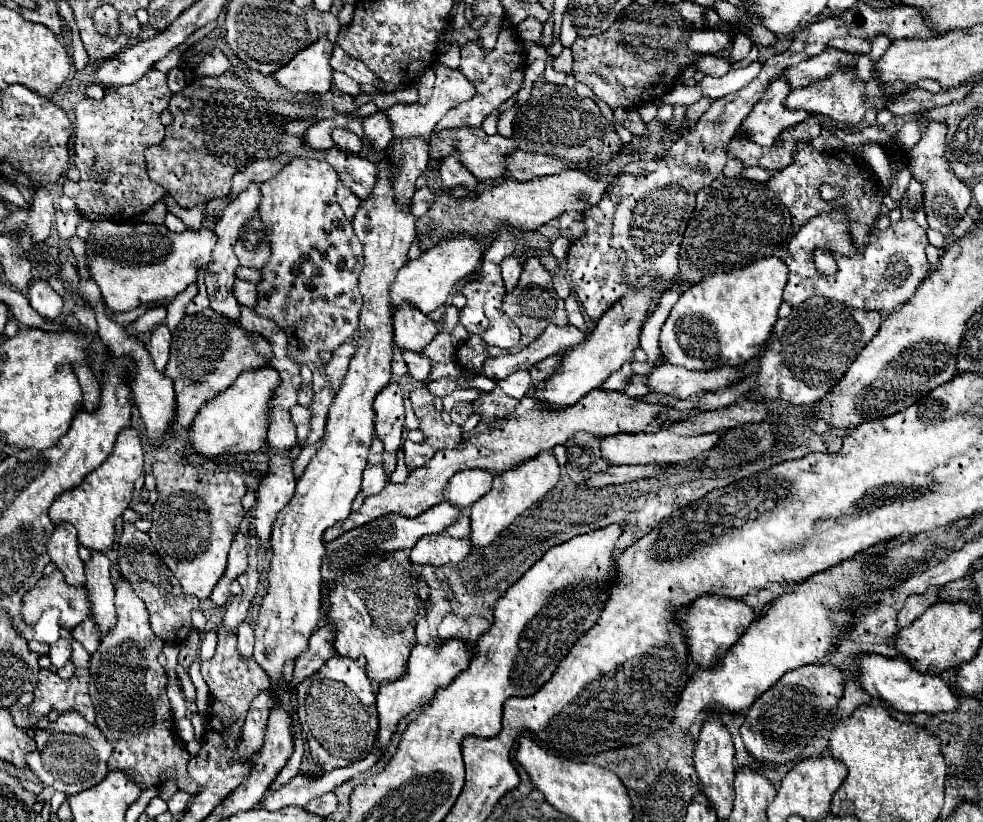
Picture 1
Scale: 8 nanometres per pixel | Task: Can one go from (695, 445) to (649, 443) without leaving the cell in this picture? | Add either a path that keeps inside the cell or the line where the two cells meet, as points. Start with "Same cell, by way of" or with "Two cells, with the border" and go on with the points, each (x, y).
Same cell, by way of (649, 442)

